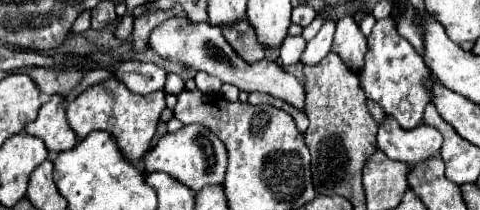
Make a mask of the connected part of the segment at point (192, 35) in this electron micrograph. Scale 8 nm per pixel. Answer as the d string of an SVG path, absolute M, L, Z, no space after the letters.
M180 17L168 19L166 23L158 25L156 31L152 31L150 47L164 59L182 61L184 65L188 65L196 71L206 71L208 75L216 75L224 83L232 83L240 91L246 91L246 93L262 91L262 93L274 95L274 97L294 105L298 111L306 113L306 89L300 79L286 73L280 65L276 65L268 59L262 59L254 65L246 65L242 59L238 59L238 55L234 53L230 43L224 39L222 31L218 27L210 27L210 23L190 23L188 19L180 19Z

